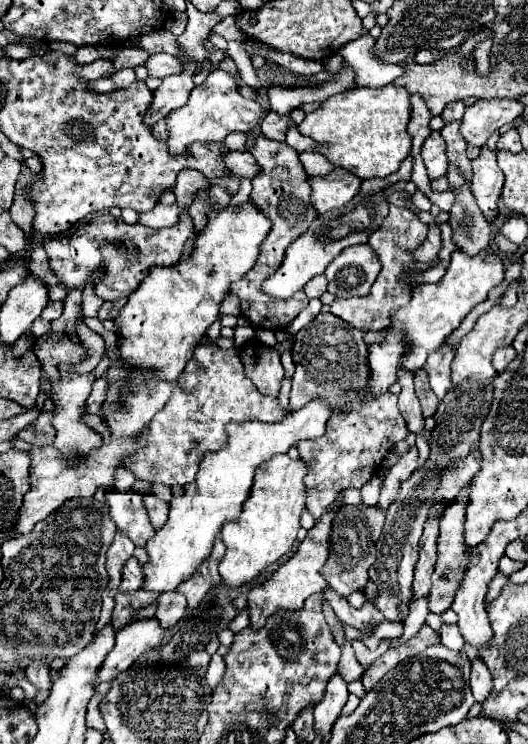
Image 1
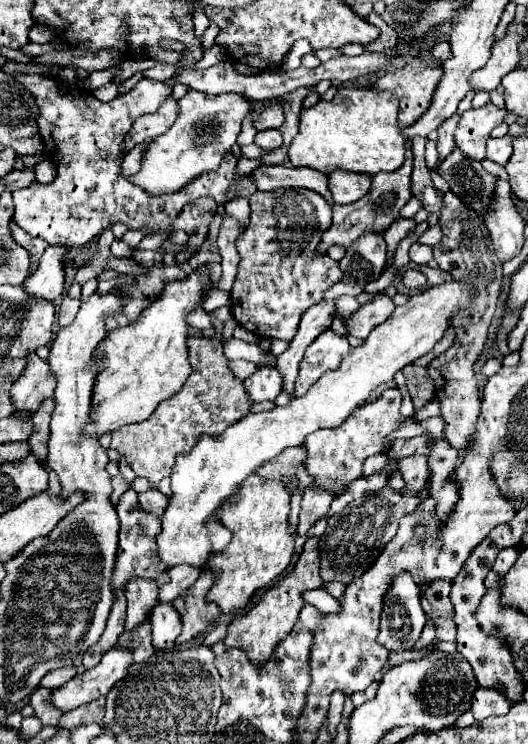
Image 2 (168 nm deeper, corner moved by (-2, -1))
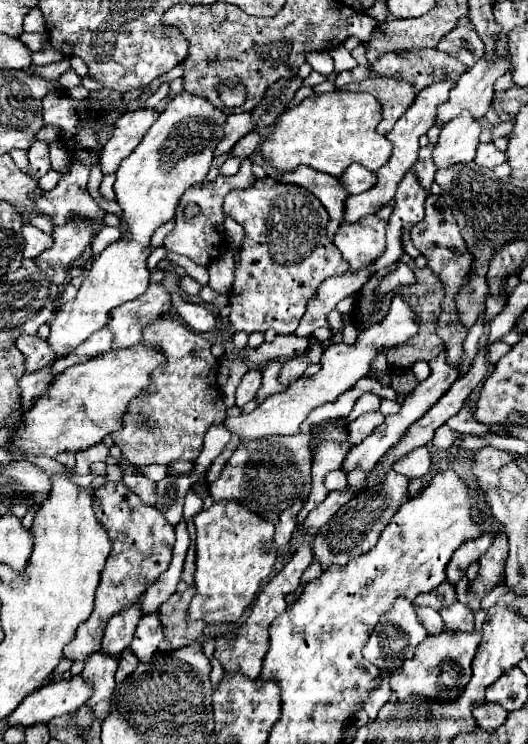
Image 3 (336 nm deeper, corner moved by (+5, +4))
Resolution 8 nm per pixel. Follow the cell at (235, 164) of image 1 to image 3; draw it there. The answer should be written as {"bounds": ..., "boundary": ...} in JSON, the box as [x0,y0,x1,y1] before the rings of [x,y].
{"bounds":[280,166,350,238],"boundary":[[[300,166],[290,174],[282,174],[280,182],[302,186],[302,188],[310,190],[324,204],[324,208],[330,214],[328,238],[332,238],[336,234],[336,228],[340,226],[342,218],[344,218],[344,204],[350,196],[344,190],[344,184],[340,182],[340,178],[328,176],[324,172],[316,172],[314,168],[308,168],[308,166]]]}

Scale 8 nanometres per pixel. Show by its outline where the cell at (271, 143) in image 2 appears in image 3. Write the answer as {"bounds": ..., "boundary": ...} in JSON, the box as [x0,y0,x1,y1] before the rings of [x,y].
{"bounds":[230,132,262,158],"boundary":[[[250,132],[248,136],[240,138],[240,142],[234,144],[234,148],[230,150],[230,156],[248,158],[248,156],[252,156],[252,154],[258,150],[260,144],[262,144],[262,136],[260,136],[258,132]]]}

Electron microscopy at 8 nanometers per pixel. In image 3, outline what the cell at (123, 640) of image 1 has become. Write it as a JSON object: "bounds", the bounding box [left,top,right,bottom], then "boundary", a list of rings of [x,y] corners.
{"bounds":[8,676,92,728],"boundary":[[[74,676],[72,680],[52,682],[42,686],[40,692],[32,692],[24,698],[24,704],[8,716],[10,726],[30,728],[36,724],[48,724],[56,716],[64,716],[76,712],[84,702],[92,696],[92,686],[82,680],[82,676]]]}

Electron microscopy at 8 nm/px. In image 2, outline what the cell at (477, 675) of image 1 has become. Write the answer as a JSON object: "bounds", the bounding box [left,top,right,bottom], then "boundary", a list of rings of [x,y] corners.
{"bounds":[471,687,509,721],"boundary":[[[479,687],[475,691],[475,695],[473,695],[471,711],[475,715],[475,721],[483,721],[489,715],[503,715],[503,713],[507,713],[509,711],[509,703],[495,689]]]}

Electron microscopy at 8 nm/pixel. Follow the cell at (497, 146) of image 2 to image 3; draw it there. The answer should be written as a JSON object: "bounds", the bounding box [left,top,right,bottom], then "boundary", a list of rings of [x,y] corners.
{"bounds":[474,142,506,168],"boundary":[[[492,142],[480,144],[478,146],[478,152],[476,152],[476,158],[474,158],[474,162],[478,166],[484,166],[484,168],[494,168],[494,166],[502,164],[504,160],[506,160],[504,152],[500,152]]]}

